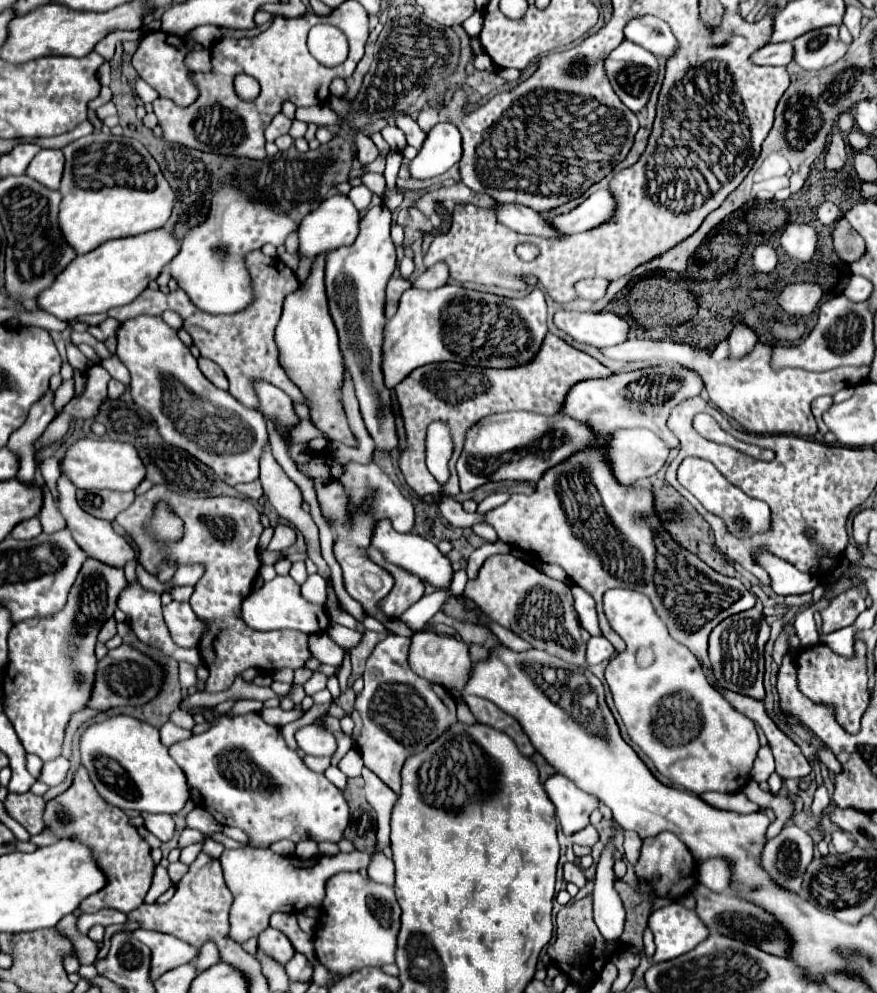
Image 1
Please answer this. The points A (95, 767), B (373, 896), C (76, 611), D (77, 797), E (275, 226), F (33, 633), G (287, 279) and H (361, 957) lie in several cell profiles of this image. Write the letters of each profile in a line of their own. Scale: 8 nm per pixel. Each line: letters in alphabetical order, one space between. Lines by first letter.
A
B H
C F
D
E
G

